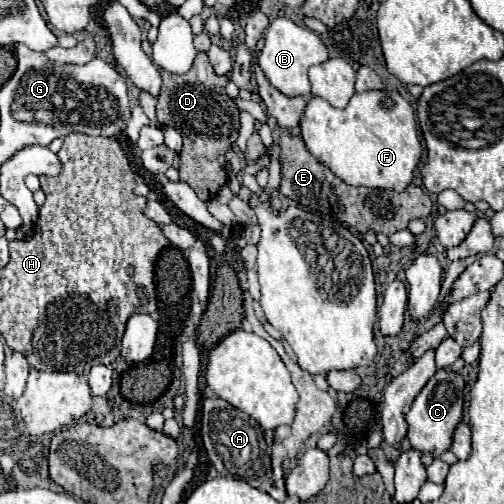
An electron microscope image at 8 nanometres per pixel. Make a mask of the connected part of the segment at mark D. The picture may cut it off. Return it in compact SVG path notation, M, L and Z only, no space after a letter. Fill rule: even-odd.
M198 52L192 68L186 74L176 76L176 74L162 70L162 80L164 80L164 84L162 84L162 90L158 96L156 114L164 126L176 128L184 138L182 152L178 154L180 156L180 168L178 168L180 180L190 184L200 200L210 200L216 196L216 192L228 180L228 174L224 168L224 154L228 150L238 152L236 138L238 138L238 130L240 130L240 110L236 108L234 100L224 92L228 78L216 76L216 74L210 76L208 56L206 56L206 52ZM216 130L218 130L218 136L216 136ZM212 176L216 182L210 180Z

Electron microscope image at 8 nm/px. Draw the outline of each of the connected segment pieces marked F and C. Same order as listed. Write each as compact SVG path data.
M388 90L354 94L350 104L344 110L330 106L322 98L310 98L306 112L300 120L300 130L302 130L302 140L304 140L306 148L322 164L326 164L336 176L346 180L346 184L350 184L350 186L388 188L388 190L404 192L412 184L414 170L418 168L420 158L424 154L422 142L418 138L414 108L398 92L388 92Z
M436 370L436 374L428 380L428 384L416 396L410 412L406 414L408 438L414 448L418 448L420 452L430 452L430 454L434 454L434 458L438 458L442 452L446 452L450 448L454 430L456 430L458 422L462 420L464 384L466 382L460 374L448 372L448 370Z

